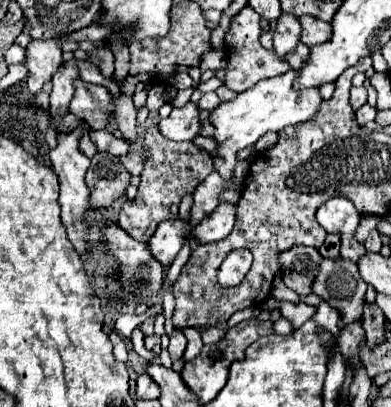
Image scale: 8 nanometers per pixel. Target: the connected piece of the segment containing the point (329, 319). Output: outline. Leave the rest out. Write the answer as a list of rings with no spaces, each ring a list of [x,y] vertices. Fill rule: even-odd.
[[[322,301],[318,307],[316,307],[316,313],[314,313],[314,319],[316,323],[330,331],[334,337],[338,337],[338,311],[336,309],[330,309],[330,305],[326,305],[326,301]]]

